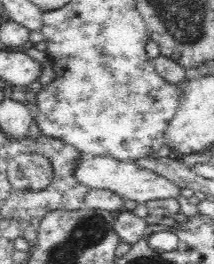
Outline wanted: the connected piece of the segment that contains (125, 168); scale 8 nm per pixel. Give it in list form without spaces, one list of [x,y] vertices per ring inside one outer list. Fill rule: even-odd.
[[[81,154],[75,165],[75,180],[88,189],[108,189],[121,195],[121,197],[146,204],[155,199],[175,199],[181,194],[181,188],[169,181],[166,177],[161,177],[158,173],[143,169],[142,166],[135,165],[134,161],[119,161],[112,157],[97,157]]]

